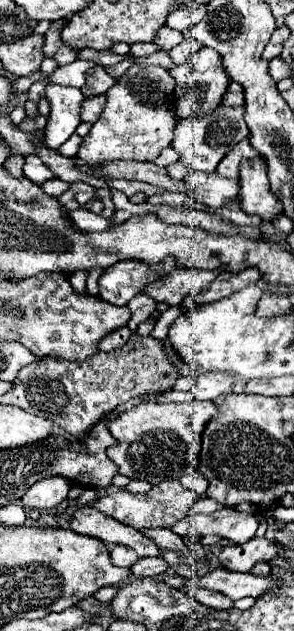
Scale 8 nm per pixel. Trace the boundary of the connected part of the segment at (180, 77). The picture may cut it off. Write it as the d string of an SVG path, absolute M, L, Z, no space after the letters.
M205 46L199 48L183 66L175 66L169 72L177 82L177 90L175 90L177 122L181 122L181 118L189 118L189 116L205 116L211 110L215 110L229 86L229 78L227 78L227 72L223 70L223 62L219 62L219 54L215 54L215 50L205 48Z

